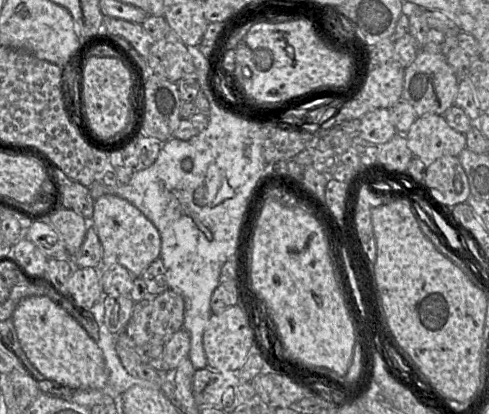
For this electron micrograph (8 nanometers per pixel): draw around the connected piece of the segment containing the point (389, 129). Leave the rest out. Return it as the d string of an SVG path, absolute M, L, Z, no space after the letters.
M372 109L361 118L360 136L369 143L383 145L396 134L389 109Z

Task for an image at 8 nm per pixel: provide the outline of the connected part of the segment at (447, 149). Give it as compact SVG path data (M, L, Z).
M442 115L417 118L405 134L414 157L433 162L443 156L458 156L466 148L465 134L452 129Z

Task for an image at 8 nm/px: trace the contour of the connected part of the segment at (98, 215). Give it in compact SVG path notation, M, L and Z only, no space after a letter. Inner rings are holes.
M103 195L95 200L90 226L102 245L104 265L118 264L133 276L141 277L160 257L161 237L157 228L138 208L116 195Z

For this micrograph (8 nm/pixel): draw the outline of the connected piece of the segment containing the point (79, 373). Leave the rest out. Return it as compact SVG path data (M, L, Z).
M48 296L24 298L11 319L26 358L46 379L73 389L105 388L108 372L98 343L74 317Z

